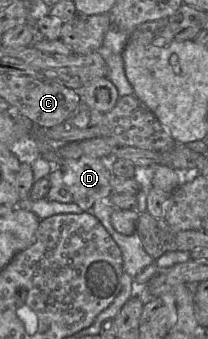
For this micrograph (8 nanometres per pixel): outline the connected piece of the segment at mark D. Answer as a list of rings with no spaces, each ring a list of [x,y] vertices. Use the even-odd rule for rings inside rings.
[[[82,156],[64,161],[62,167],[55,167],[62,168],[64,183],[84,212],[89,212],[97,200],[109,199],[113,194],[110,184],[112,159]]]

